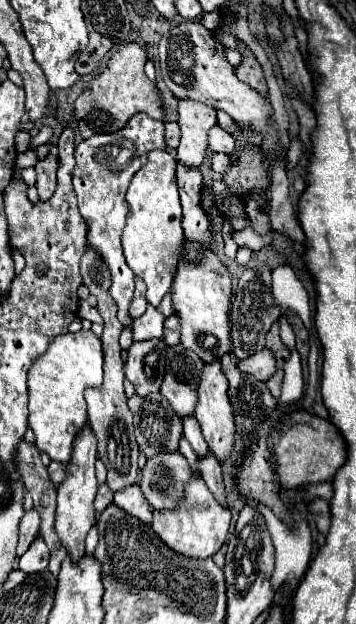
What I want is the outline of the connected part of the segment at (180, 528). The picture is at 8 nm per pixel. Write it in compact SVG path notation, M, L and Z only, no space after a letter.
M192 476L190 482L184 486L184 496L178 502L178 506L170 510L154 510L152 528L174 552L190 558L210 558L214 552L220 550L220 546L226 540L230 528L230 510L222 506L210 494L210 490L206 490L202 478Z

